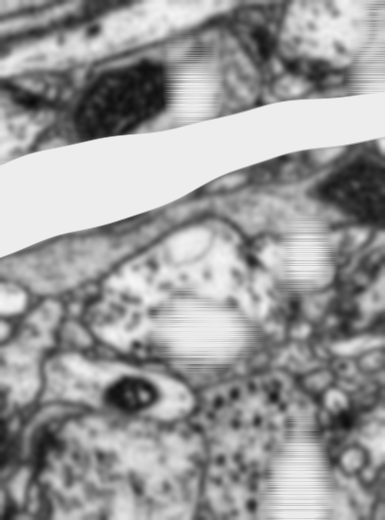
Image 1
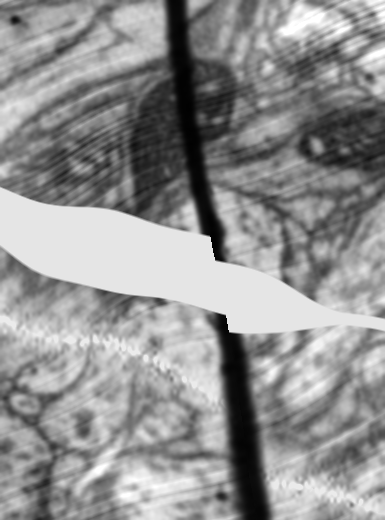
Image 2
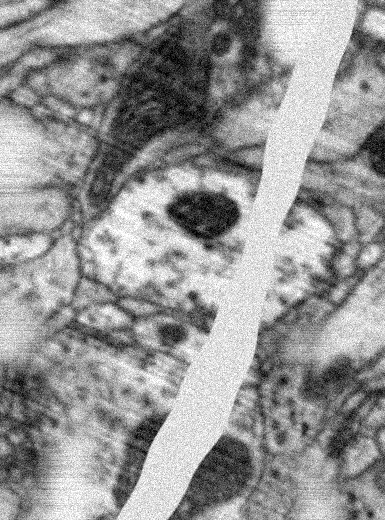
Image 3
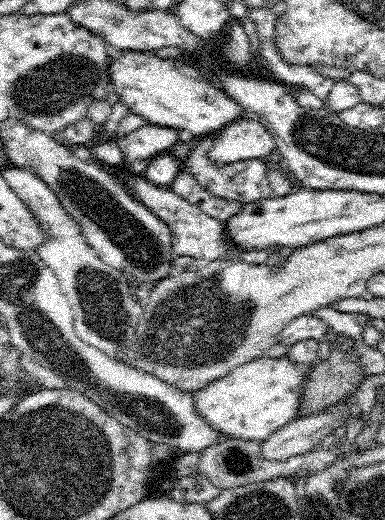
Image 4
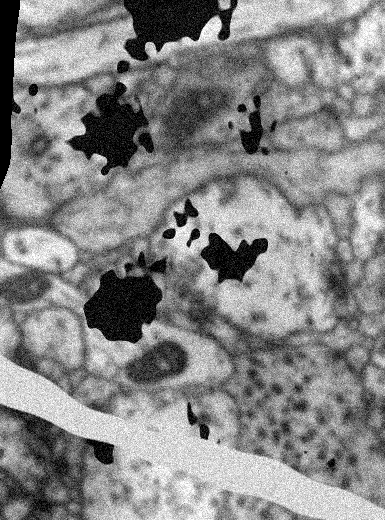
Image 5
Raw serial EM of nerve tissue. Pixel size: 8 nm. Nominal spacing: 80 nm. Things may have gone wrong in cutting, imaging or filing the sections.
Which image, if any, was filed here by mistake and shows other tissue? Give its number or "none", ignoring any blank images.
4

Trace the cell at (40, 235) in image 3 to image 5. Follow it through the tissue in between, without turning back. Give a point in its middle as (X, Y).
(41, 248)

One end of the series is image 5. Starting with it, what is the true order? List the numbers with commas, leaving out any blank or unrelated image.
5, 1, 2, 3

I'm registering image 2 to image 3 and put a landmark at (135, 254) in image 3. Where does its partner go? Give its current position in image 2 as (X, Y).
(171, 343)

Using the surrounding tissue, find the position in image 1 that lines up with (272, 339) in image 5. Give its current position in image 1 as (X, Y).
(231, 365)

